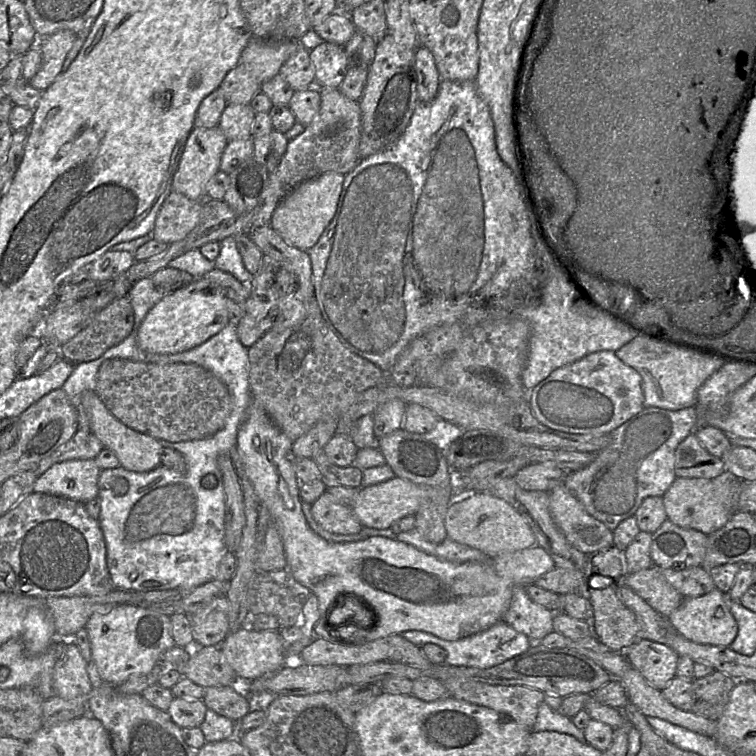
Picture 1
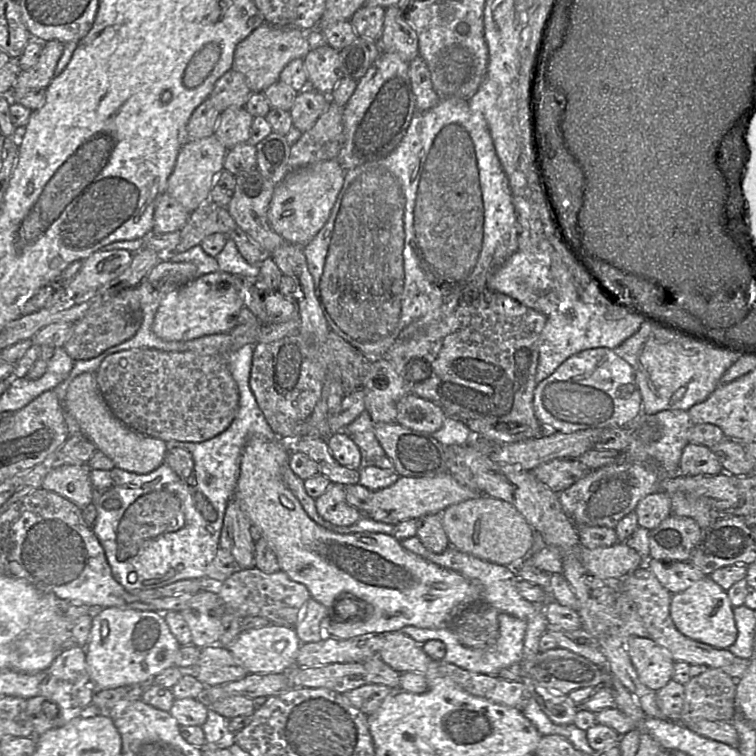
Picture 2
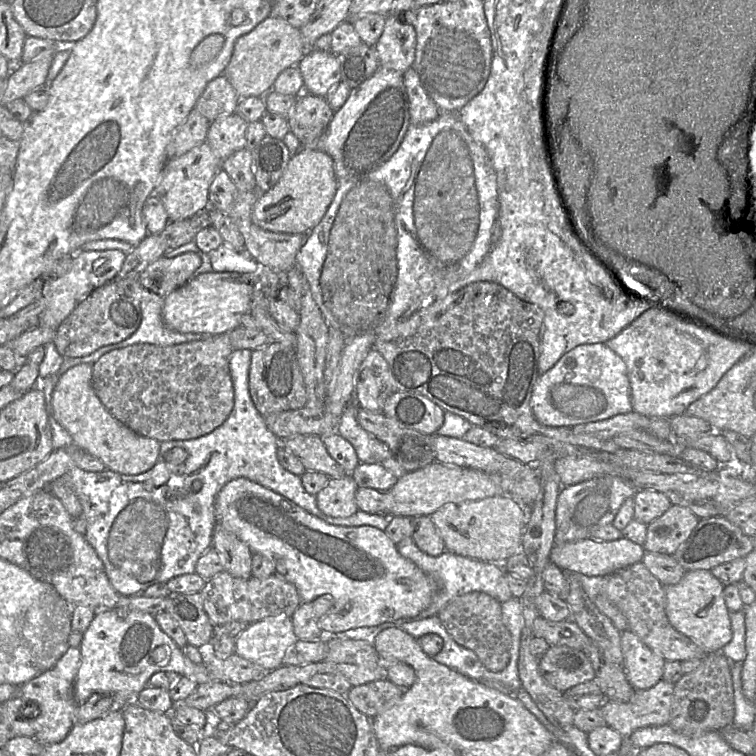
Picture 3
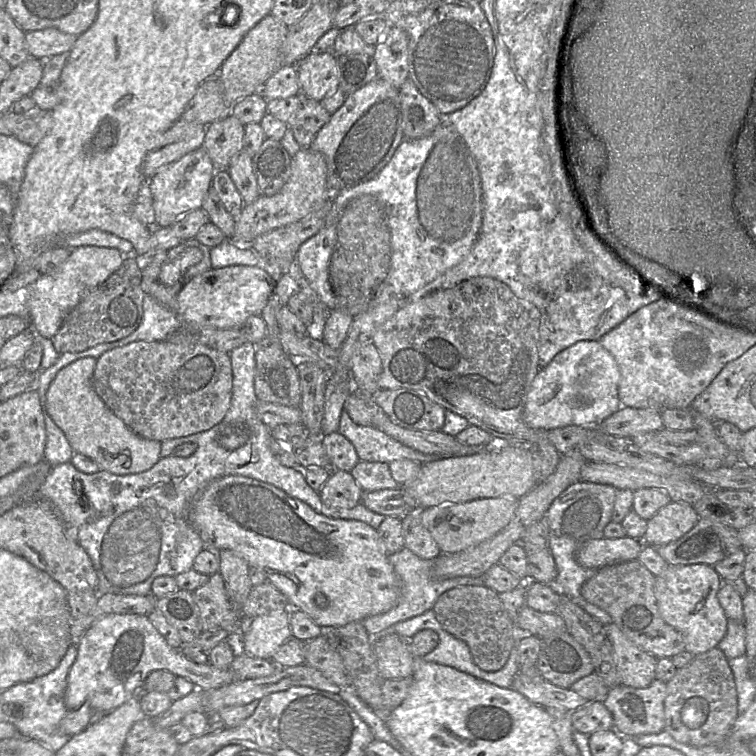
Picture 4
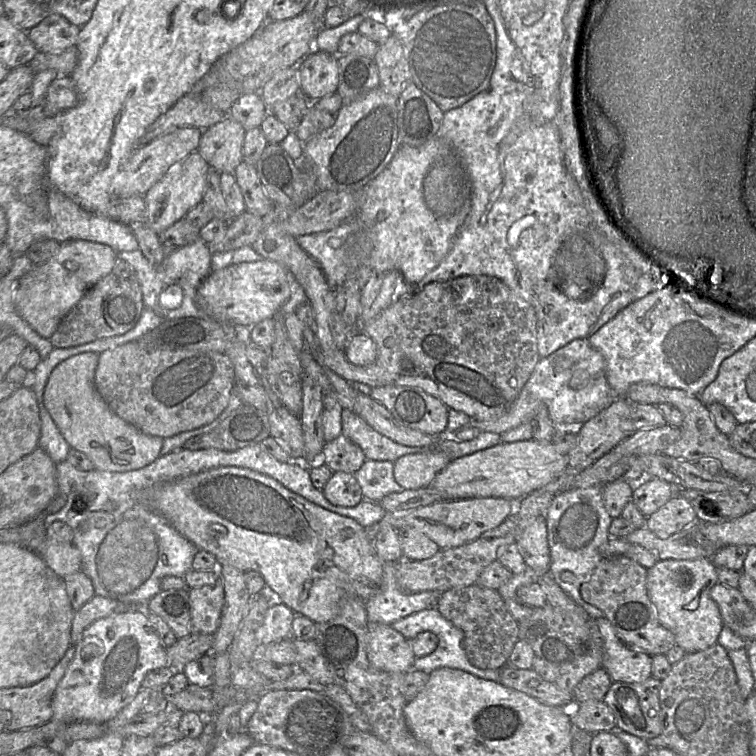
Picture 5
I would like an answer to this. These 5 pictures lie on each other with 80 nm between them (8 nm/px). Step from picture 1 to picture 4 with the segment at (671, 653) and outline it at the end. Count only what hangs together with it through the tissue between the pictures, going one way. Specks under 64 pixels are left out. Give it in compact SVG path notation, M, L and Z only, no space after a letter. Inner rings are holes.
M614 623L603 626L612 645L621 684L632 688L648 687L656 679L657 658L631 642Z

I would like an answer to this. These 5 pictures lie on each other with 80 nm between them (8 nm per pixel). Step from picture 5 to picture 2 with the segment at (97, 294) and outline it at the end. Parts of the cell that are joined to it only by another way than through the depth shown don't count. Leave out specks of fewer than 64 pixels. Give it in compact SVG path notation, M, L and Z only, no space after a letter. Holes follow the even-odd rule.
M135 288L117 293L90 296L91 305L86 313L73 324L71 336L62 346L74 360L87 360L99 356L108 348L118 345L135 335L142 324L142 310Z

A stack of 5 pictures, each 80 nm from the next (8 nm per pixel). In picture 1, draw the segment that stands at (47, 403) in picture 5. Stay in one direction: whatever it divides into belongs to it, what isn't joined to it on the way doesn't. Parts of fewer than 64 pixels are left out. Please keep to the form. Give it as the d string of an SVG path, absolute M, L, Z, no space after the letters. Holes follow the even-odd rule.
M85 390L80 396L80 403L87 414L90 430L101 441L104 448L114 452L121 467L134 472L145 472L161 464L163 446L159 440L119 421L107 409L95 390Z

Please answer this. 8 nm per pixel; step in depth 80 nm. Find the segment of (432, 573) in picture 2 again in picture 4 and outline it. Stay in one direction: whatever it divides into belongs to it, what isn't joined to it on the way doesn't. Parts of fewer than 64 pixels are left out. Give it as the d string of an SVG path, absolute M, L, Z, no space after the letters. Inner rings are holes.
M228 475L212 480L202 487L191 502L189 509L189 520L199 533L205 548L216 552L220 550L231 550L247 561L249 566L261 569L267 576L267 581L272 583L288 600L291 609L298 609L307 614L322 629L344 626L354 621L385 613L393 608L399 600L401 582L389 561L389 555L385 552L377 529L357 520L332 519L315 512L308 504L290 497L281 489L249 477L239 475ZM317 595L324 595L328 600L325 608L316 604Z

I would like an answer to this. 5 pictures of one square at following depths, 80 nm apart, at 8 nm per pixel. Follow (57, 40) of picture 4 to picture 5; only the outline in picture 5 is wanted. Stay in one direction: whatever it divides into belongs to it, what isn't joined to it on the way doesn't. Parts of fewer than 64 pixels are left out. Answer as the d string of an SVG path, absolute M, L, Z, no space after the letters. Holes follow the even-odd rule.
M51 14L27 31L38 52L60 53L76 45L81 27L59 14Z

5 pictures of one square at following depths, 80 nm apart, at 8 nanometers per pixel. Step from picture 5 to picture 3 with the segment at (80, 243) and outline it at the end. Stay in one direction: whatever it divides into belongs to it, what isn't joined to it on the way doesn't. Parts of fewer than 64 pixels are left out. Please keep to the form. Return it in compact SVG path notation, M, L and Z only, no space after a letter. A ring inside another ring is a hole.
M79 250L73 255L71 269L63 276L47 279L42 289L45 309L38 317L38 326L57 329L73 309L92 291L113 280L121 270L127 254L121 250L86 251Z

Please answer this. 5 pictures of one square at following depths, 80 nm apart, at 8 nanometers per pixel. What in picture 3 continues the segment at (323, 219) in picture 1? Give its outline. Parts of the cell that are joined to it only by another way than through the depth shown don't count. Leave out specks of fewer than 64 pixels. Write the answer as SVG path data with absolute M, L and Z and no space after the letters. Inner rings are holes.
M301 149L291 156L279 181L266 193L260 193L252 210L253 222L269 231L308 234L322 220L338 188L332 158L318 149Z

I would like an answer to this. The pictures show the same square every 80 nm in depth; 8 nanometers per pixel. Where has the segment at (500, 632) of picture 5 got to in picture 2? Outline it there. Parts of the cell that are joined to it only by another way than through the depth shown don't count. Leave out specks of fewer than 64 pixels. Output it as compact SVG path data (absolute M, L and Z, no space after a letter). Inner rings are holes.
M482 601L463 609L451 628L458 641L470 648L487 648L499 637L499 612Z

